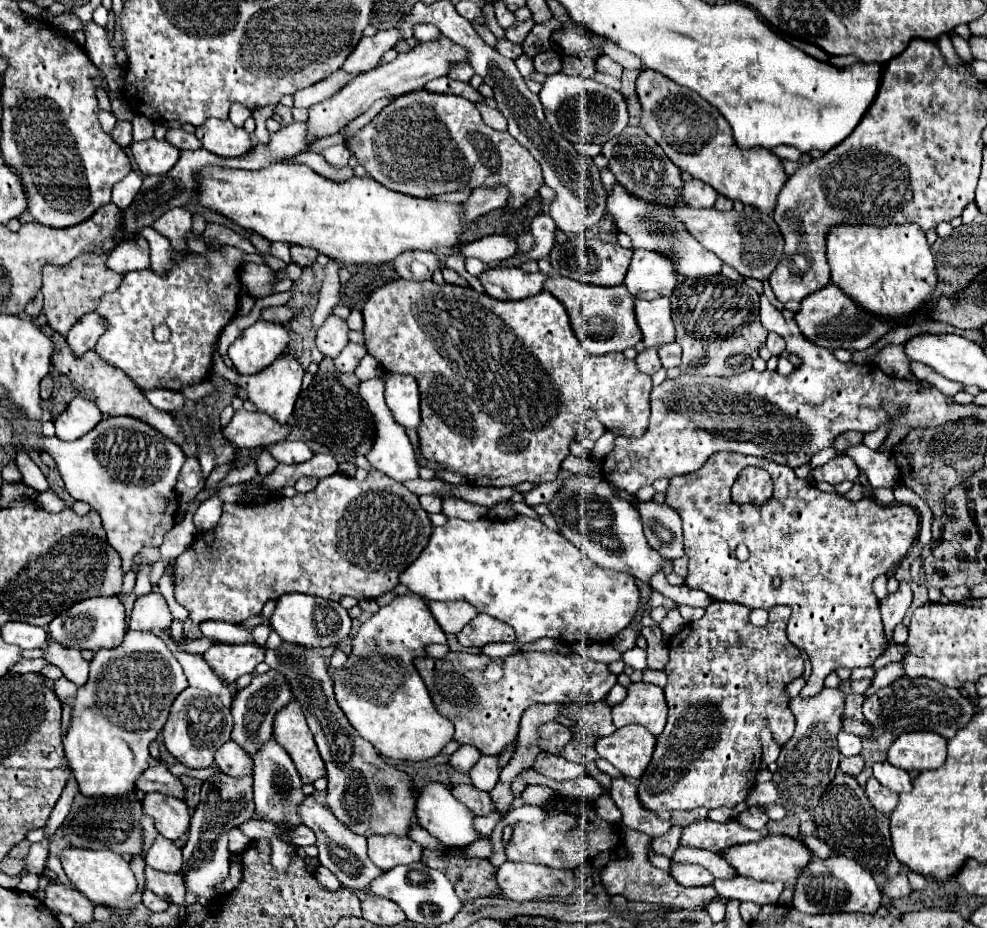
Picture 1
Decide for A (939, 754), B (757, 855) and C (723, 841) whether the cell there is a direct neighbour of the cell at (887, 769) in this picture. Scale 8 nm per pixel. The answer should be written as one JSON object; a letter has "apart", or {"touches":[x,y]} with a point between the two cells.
{"A":{"touches":[897,767]},"B":"apart","C":"apart"}

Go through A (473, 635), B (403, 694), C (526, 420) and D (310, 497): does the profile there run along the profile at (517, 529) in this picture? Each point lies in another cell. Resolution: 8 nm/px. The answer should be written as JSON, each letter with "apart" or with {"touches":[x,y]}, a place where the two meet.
{"A":{"touches":[501,621]},"B":{"touches":[419,595]},"C":"apart","D":{"touches":[416,557]}}

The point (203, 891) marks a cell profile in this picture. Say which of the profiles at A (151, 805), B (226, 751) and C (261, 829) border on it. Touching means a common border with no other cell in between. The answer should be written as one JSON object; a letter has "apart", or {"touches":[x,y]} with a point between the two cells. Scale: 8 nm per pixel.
{"A":{"touches":[189,824]},"B":{"touches":[232,775]},"C":{"touches":[244,821]}}

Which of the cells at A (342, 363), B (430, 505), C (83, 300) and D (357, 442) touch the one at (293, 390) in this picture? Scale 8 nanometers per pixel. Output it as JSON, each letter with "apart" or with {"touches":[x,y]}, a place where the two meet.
{"A":"apart","B":"apart","C":"apart","D":{"touches":[294,406]}}

